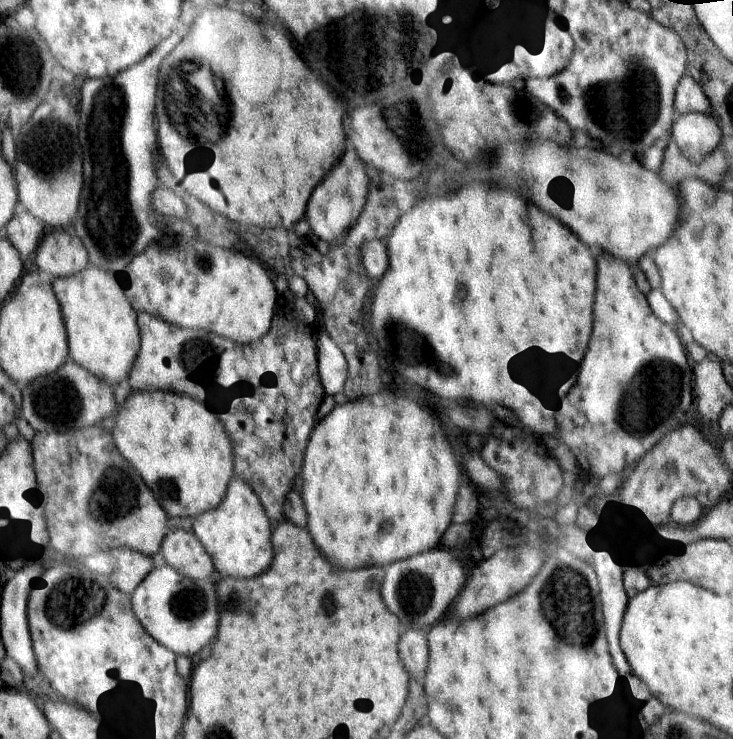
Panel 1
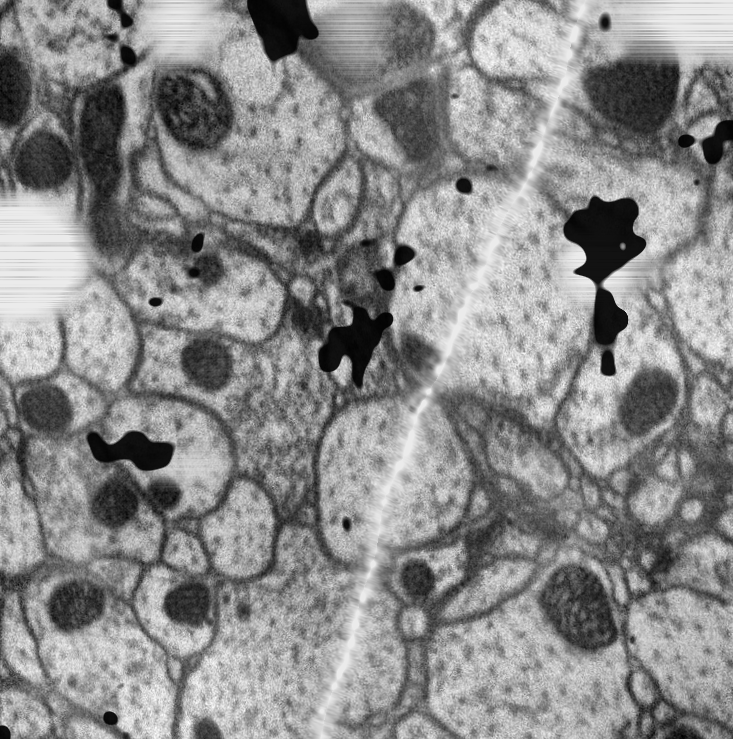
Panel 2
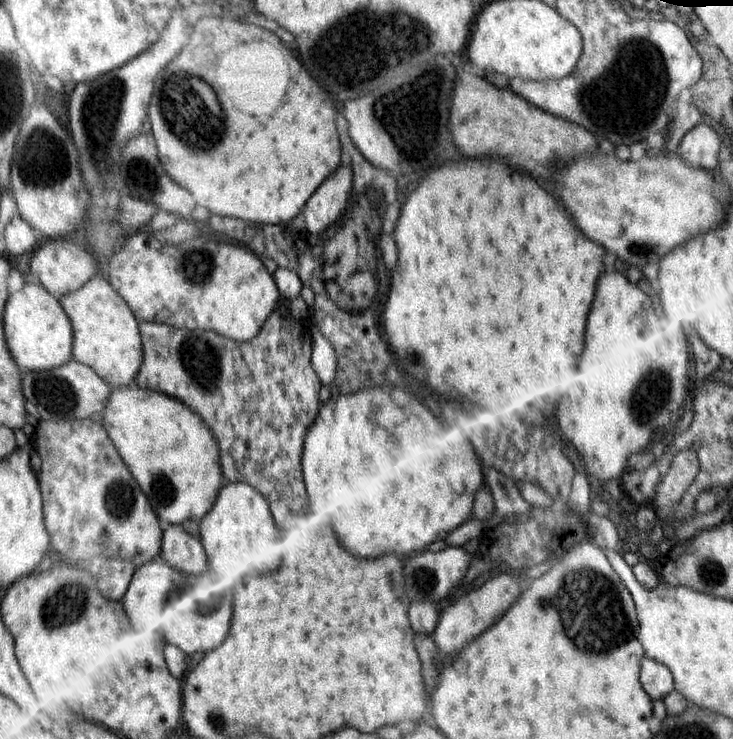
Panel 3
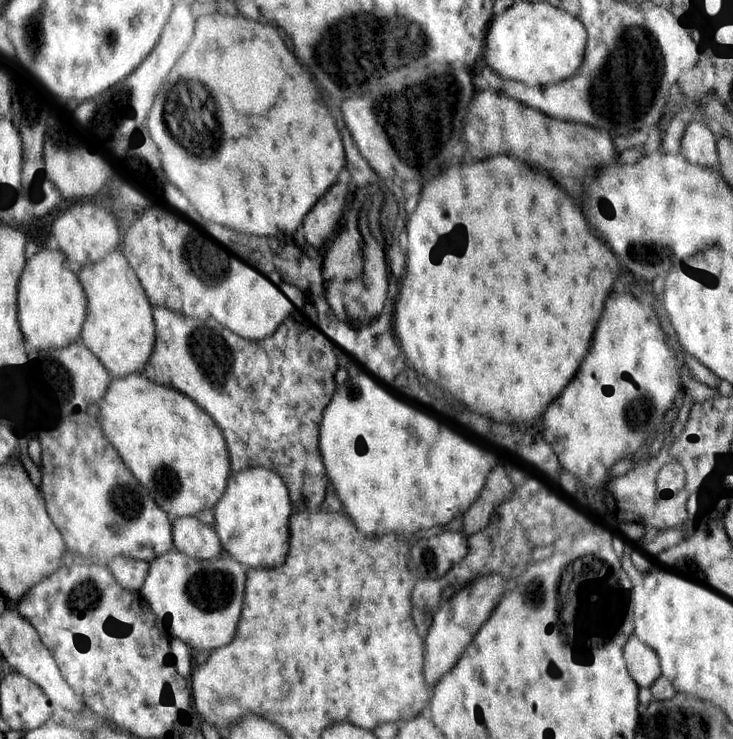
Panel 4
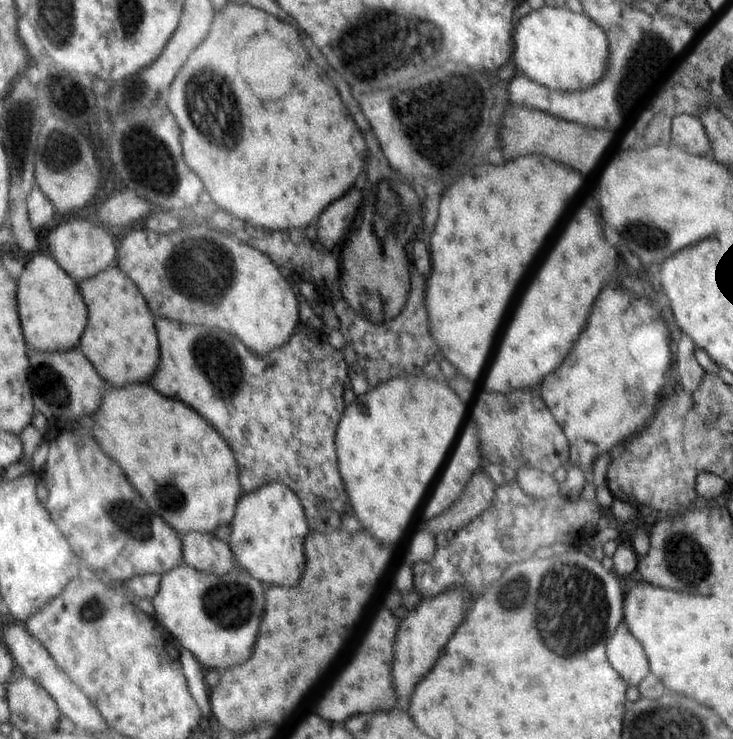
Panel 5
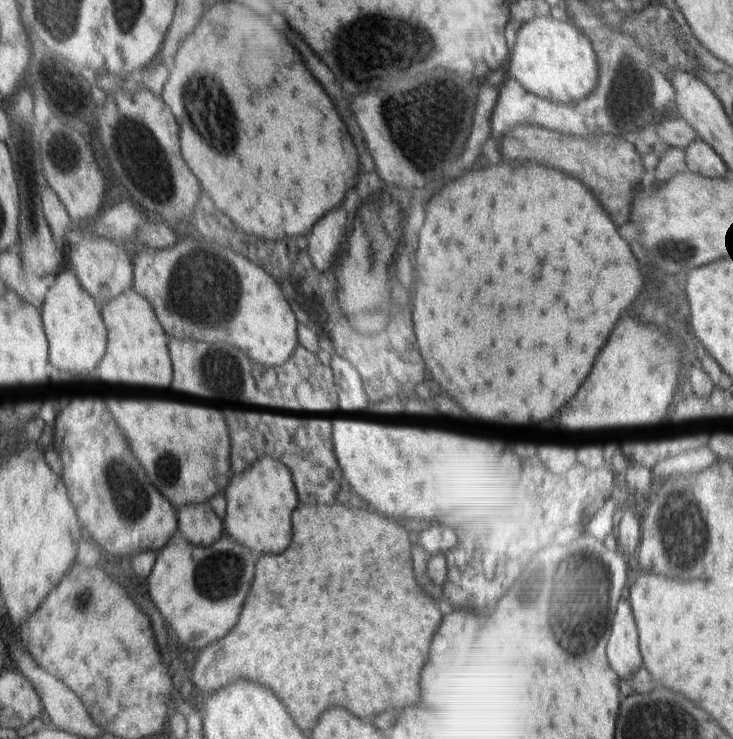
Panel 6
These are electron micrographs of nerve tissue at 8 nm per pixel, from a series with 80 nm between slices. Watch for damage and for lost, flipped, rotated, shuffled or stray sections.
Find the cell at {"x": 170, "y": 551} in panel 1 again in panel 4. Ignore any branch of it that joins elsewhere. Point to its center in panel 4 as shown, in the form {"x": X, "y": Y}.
{"x": 193, "y": 538}

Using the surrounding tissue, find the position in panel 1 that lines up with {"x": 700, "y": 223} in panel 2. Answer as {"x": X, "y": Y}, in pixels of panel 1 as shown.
{"x": 695, "y": 219}

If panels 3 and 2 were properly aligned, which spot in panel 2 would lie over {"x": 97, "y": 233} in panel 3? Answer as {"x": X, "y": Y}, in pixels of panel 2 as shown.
{"x": 101, "y": 230}

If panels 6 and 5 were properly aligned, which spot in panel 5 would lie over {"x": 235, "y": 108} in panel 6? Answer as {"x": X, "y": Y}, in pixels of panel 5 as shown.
{"x": 244, "y": 105}

